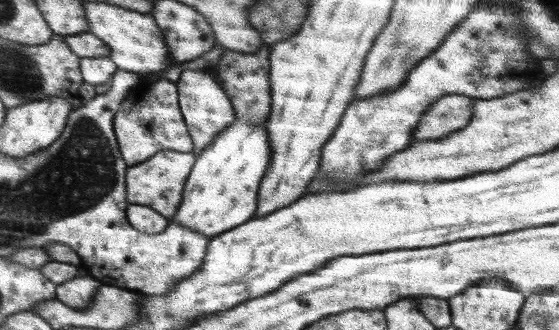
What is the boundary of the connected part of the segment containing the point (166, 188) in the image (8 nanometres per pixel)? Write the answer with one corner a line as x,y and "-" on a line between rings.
164,150
164,154
156,154
152,162
144,162
144,166
130,166
127,171
127,199
132,205
144,205
155,208
170,220
182,205
187,179
194,169
193,152

